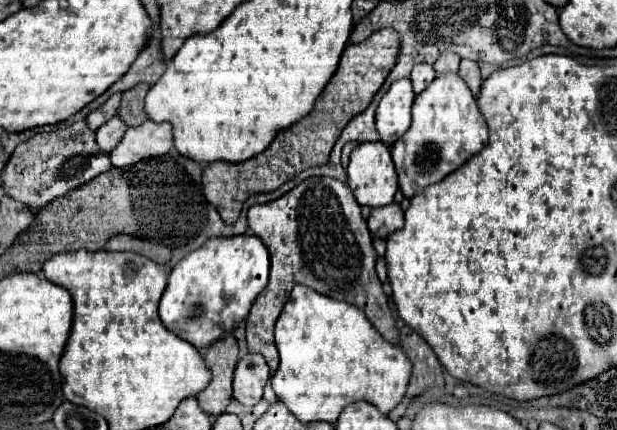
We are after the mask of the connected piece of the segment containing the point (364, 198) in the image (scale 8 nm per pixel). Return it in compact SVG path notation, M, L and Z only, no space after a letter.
M383 141L357 145L351 153L347 175L349 175L347 183L361 205L383 207L383 205L393 203L393 197L395 197L395 191L399 189L399 185L397 185L397 173L395 173L395 165L391 159L391 151Z

